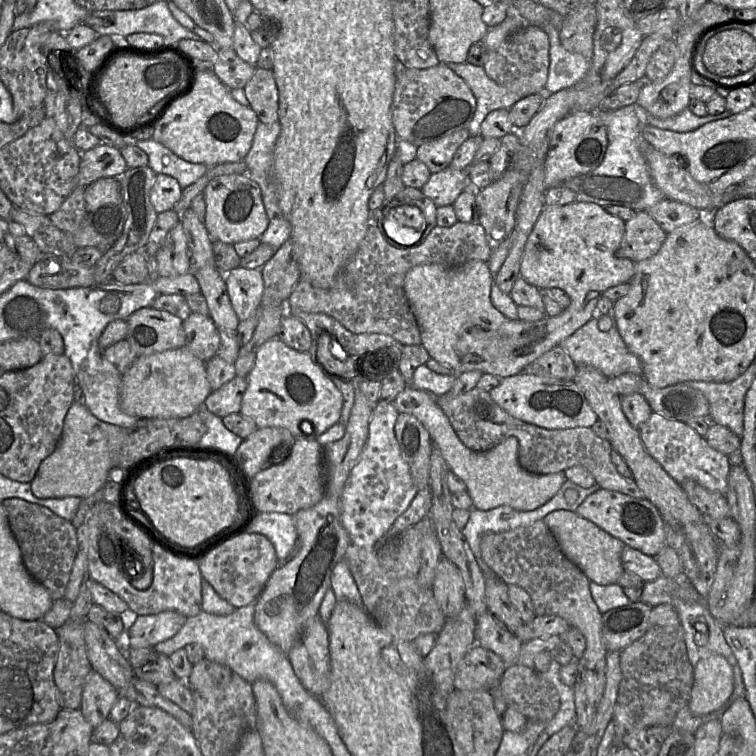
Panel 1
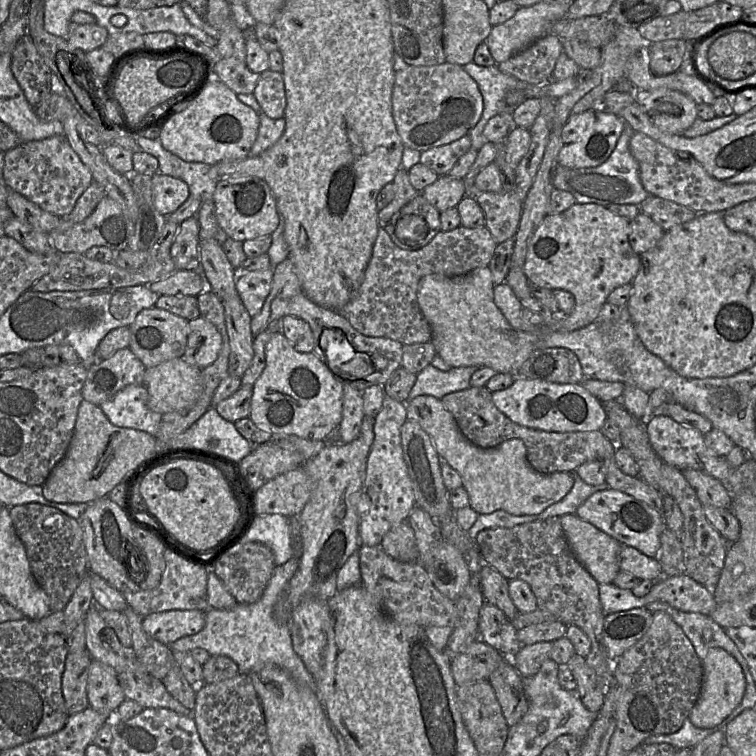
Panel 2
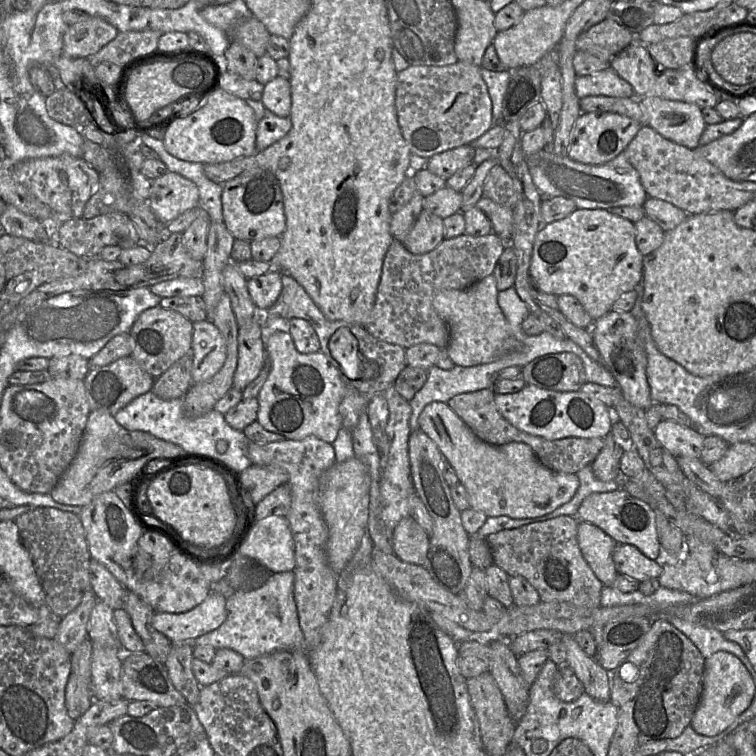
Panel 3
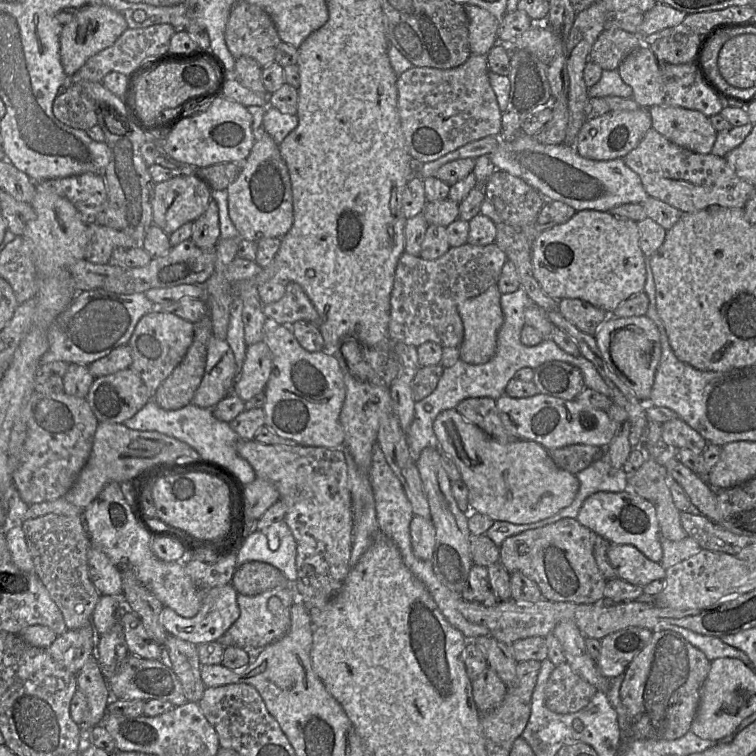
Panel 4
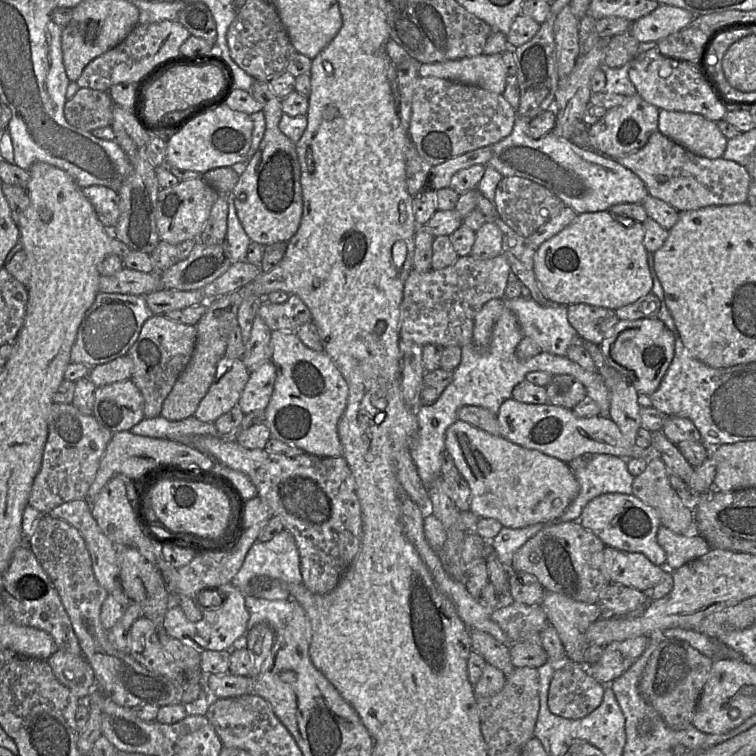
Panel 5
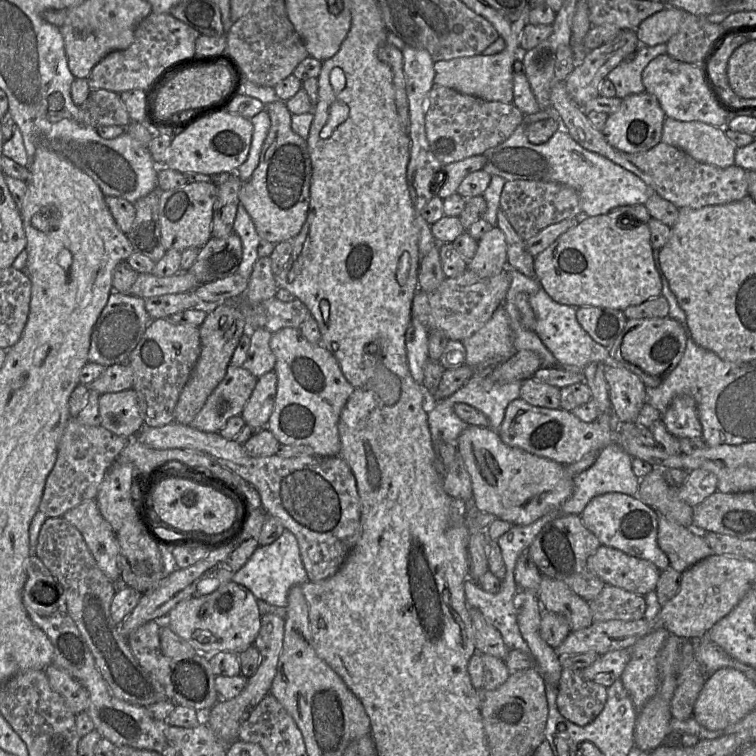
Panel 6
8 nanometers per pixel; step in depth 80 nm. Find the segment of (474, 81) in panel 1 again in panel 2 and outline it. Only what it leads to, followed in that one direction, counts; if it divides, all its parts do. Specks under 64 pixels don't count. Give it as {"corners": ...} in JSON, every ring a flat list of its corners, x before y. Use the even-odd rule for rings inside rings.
{"corners":[[474,62,461,66,477,82,483,97,481,118,469,132,472,147,477,151,487,142,482,133,486,123,505,109,505,97,510,90,521,89,528,98,548,97,549,81,530,84,501,72,497,66,479,66]]}

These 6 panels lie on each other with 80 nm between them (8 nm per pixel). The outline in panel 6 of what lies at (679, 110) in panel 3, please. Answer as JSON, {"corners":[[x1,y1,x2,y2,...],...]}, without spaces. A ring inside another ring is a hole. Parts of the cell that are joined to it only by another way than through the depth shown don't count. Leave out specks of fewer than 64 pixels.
{"corners":[[666,116,661,141,683,150,702,163,721,168,735,165,737,146,728,139,724,128]]}

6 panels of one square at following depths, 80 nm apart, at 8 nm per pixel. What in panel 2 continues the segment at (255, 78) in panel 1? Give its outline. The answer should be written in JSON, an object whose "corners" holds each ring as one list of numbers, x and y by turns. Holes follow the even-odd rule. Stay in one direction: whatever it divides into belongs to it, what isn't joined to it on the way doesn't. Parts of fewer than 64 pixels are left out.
{"corners":[[271,70,261,73,253,96,267,117,274,120,284,117,286,96,281,73]]}

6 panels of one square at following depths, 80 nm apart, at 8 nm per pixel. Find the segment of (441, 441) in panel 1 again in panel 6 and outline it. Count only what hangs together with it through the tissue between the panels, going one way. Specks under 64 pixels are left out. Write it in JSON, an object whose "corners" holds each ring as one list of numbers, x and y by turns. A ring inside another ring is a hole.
{"corners":[[467,426,456,448,471,477,474,506,512,525,533,523,572,494,573,478,565,472,565,465,505,444,490,427]]}

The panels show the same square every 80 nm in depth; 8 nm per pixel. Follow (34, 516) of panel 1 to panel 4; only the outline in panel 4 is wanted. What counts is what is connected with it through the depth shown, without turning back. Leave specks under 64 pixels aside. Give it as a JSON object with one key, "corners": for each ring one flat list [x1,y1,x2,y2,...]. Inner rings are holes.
{"corners":[[46,514,23,520,21,528,32,556,35,574,63,614,68,629,92,623,92,614,101,597,89,575,89,535,81,517]]}

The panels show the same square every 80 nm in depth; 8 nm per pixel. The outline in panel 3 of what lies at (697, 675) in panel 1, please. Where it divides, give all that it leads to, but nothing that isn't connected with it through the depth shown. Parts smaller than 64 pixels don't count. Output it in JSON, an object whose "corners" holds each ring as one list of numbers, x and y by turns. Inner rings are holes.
{"corners":[[715,652,705,659,703,690,690,726,700,735,717,736,749,707,754,695,755,684,744,664,730,652]]}

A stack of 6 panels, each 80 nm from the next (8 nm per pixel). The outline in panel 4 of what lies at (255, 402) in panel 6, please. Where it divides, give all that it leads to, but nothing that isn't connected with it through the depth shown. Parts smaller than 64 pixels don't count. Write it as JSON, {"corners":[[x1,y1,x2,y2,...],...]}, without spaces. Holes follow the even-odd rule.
{"corners":[[264,341,247,346,240,375,231,393,246,402,264,392,272,369,272,355]]}

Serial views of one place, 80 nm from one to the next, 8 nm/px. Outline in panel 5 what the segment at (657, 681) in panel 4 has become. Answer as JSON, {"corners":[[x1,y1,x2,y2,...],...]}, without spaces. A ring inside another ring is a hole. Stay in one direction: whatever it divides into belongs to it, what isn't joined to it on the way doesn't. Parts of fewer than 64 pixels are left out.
{"corners":[[661,635,651,637,654,649,641,676,639,691,671,729,682,730,692,724,698,700,714,660,683,640]]}

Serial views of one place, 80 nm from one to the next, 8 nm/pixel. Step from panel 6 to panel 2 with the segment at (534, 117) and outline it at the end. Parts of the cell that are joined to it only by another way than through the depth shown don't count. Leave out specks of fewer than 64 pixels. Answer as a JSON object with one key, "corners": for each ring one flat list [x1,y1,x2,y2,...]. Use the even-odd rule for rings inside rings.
{"corners":[[625,125,615,149,608,159,599,166,573,169,558,165,553,178,556,189,570,192,579,204,594,203,604,207,609,205,637,205,651,196,643,187,639,176,639,165,630,151,630,139,634,130]]}

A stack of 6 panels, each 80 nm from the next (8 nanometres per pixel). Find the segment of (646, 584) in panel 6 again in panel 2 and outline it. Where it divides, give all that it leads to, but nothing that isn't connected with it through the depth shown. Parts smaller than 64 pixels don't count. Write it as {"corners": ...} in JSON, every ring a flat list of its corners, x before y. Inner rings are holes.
{"corners":[[621,546,618,561,621,571,628,572,640,580,663,578,662,565,658,559,648,557,632,546]]}

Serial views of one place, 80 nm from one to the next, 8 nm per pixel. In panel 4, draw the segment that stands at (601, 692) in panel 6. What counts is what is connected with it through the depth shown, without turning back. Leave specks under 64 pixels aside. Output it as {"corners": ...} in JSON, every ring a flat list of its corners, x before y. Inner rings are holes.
{"corners":[[567,662,552,671,545,690,546,706,559,714,583,709,597,693,597,688,577,674]]}

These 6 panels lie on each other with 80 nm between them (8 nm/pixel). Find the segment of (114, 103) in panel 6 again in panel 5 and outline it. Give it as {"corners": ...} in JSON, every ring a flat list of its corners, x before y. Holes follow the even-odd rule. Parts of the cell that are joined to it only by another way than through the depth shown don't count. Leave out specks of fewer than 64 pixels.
{"corners":[[80,87,64,106,67,122,85,131,111,126,114,102,108,91]]}

